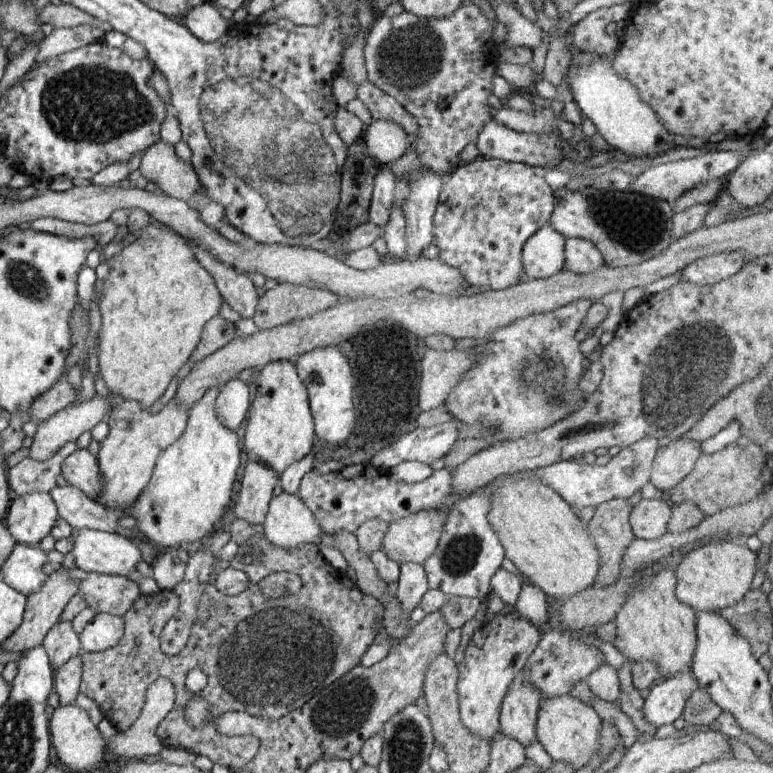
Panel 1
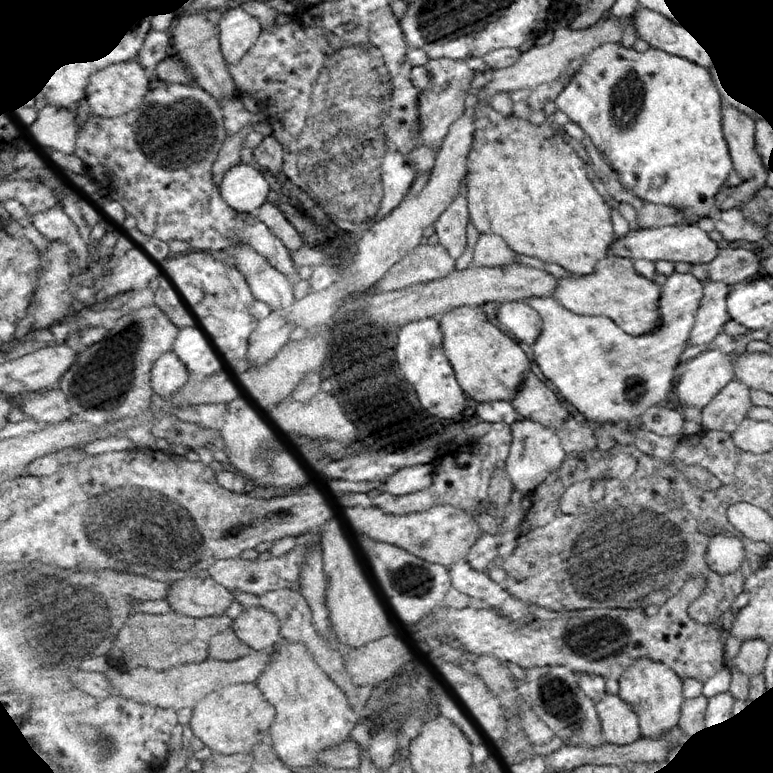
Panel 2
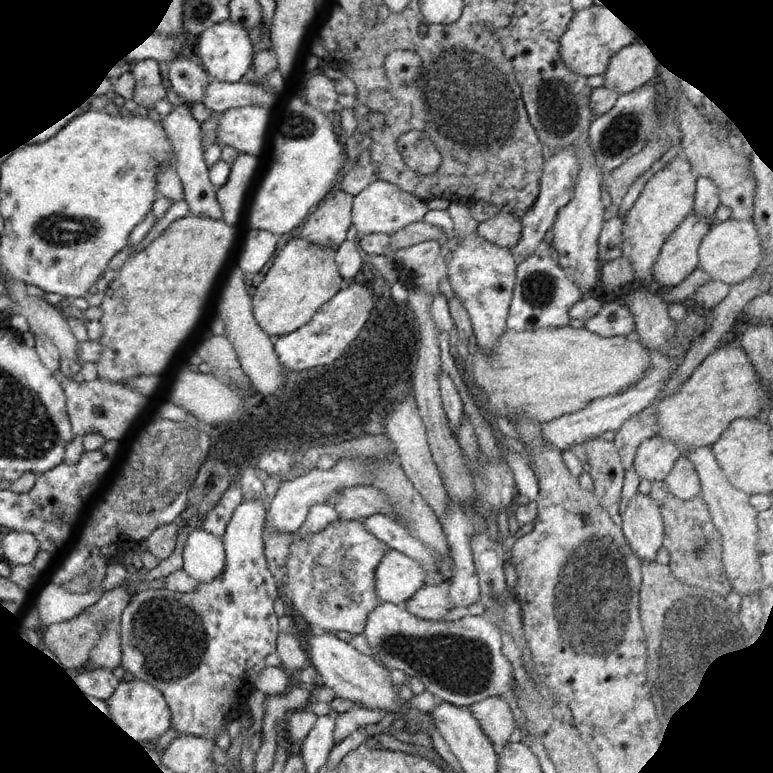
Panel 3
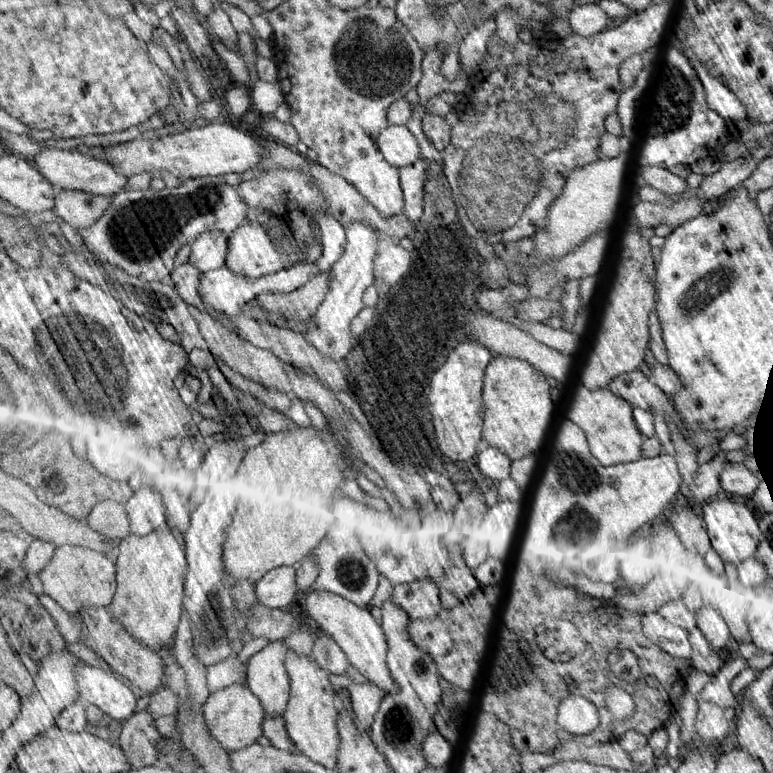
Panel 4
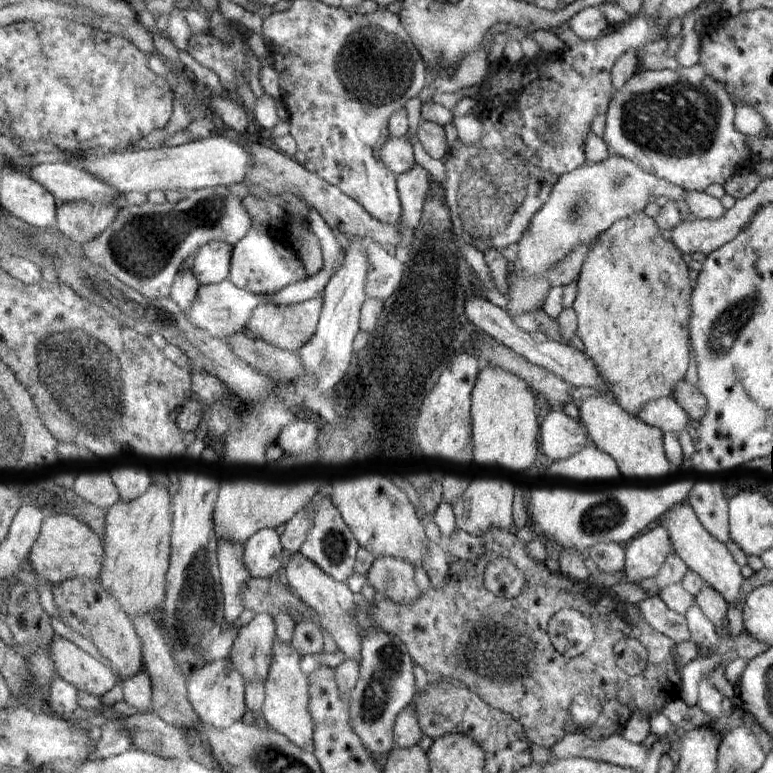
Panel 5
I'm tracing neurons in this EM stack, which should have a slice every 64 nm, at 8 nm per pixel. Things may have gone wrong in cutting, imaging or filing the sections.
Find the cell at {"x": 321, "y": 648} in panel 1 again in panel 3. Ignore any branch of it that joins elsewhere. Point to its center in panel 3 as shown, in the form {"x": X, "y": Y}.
{"x": 465, "y": 99}

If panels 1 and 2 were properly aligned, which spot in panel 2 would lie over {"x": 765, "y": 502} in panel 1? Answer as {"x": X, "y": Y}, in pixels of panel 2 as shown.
{"x": 145, "y": 687}

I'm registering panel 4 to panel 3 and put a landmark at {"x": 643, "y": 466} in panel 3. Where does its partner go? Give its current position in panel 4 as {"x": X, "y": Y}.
{"x": 150, "y": 501}

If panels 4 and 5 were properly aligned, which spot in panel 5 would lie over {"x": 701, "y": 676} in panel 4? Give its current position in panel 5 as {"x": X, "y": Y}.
{"x": 700, "y": 662}

